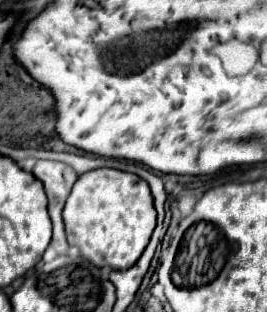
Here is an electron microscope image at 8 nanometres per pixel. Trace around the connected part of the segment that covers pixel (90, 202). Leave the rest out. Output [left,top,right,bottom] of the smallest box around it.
[63,168,157,270]

